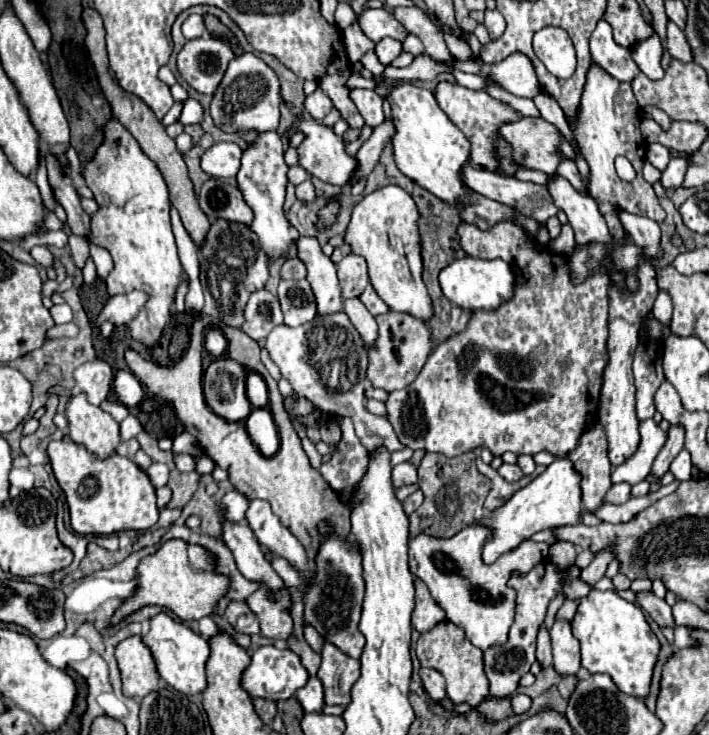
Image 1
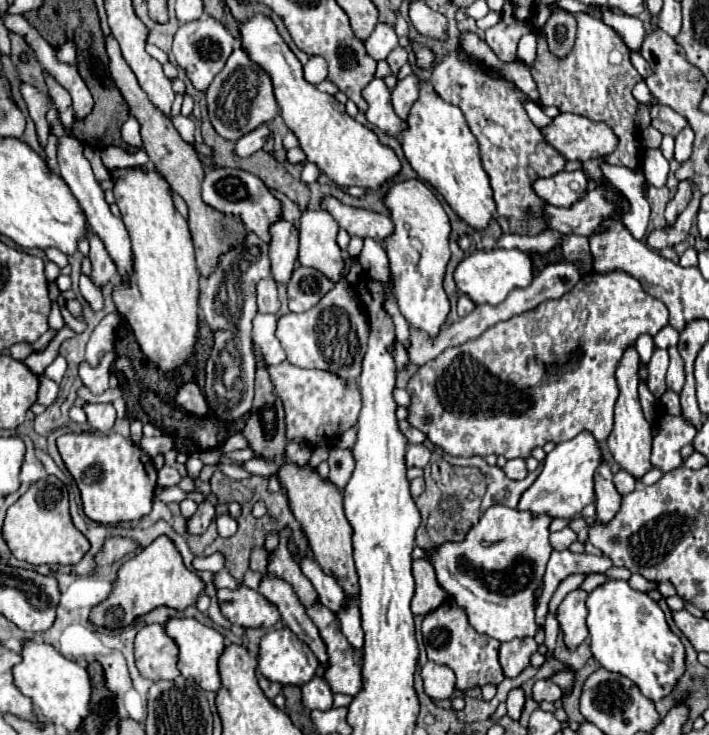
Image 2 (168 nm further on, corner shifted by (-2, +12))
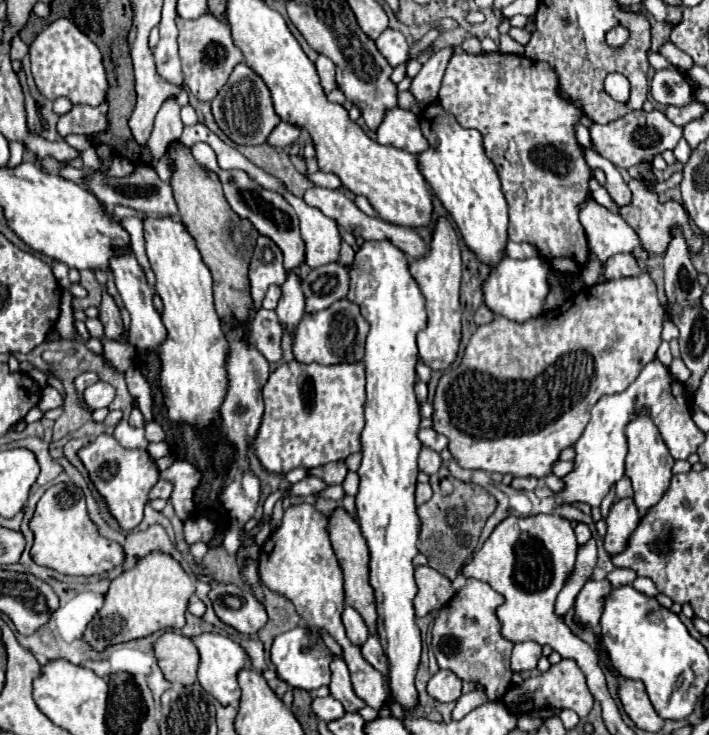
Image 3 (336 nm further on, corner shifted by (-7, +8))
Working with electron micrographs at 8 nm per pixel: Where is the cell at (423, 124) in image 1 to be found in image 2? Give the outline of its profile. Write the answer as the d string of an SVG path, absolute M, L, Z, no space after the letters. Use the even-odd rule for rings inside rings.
M421 82L421 94L409 112L407 124L409 128L403 132L401 146L411 168L445 198L465 224L471 224L475 230L485 230L497 210L491 196L489 176L481 166L479 144L471 134L463 112L441 100L429 82Z

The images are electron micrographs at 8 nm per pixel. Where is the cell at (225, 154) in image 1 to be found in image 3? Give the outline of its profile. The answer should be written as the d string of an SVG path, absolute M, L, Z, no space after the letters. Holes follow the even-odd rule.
M280 122L280 124L272 130L272 134L268 136L266 144L268 144L268 146L274 146L274 148L286 148L286 146L294 144L298 136L300 136L300 128L292 126L292 124L288 124L288 122Z

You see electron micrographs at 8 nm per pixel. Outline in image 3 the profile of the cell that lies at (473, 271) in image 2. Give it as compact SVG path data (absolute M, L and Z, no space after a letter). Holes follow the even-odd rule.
M506 256L498 266L492 268L492 272L482 284L486 306L494 314L514 322L524 322L524 320L540 316L546 292L548 292L548 266L538 256L526 258L526 260L512 260Z

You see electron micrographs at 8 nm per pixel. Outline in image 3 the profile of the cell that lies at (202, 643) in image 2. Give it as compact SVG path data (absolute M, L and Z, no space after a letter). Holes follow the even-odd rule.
M212 632L198 634L198 636L192 638L192 642L194 642L194 646L198 648L198 654L200 654L200 666L198 666L200 686L206 692L210 692L220 704L236 706L238 700L240 700L240 686L238 686L236 674L238 674L238 670L244 668L244 658L246 658L244 648L240 644L232 642L230 638L220 636L220 634L212 634Z

